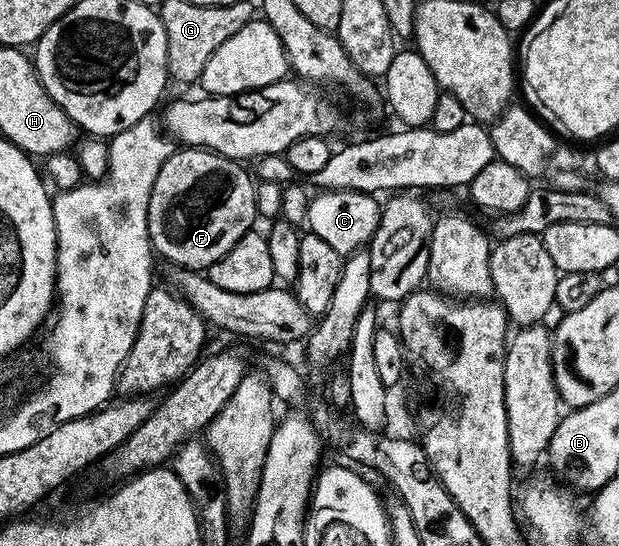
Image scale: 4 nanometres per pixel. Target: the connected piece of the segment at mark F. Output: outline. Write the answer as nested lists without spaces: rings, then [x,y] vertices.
[[[184,146],[179,150],[173,151],[172,155],[166,158],[162,170],[158,170],[158,178],[154,178],[154,190],[150,194],[150,206],[148,207],[148,237],[152,239],[153,249],[155,249],[159,255],[161,252],[161,254],[172,263],[172,266],[190,268],[193,270],[206,270],[214,262],[218,262],[218,258],[222,258],[226,255],[226,253],[250,231],[253,225],[255,225],[252,223],[258,220],[256,211],[257,185],[248,177],[248,172],[244,168],[247,167],[245,167],[243,163],[231,160],[225,156],[219,156],[216,152],[209,152],[207,148],[189,148]]]

